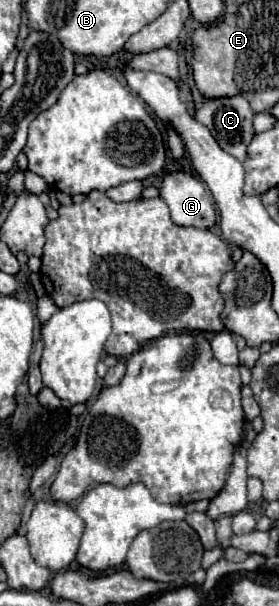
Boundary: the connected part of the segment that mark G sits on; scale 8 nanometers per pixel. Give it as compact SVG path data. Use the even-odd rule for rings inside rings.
M176 171L164 175L160 197L170 207L172 221L180 227L210 229L216 221L212 195L193 174Z

